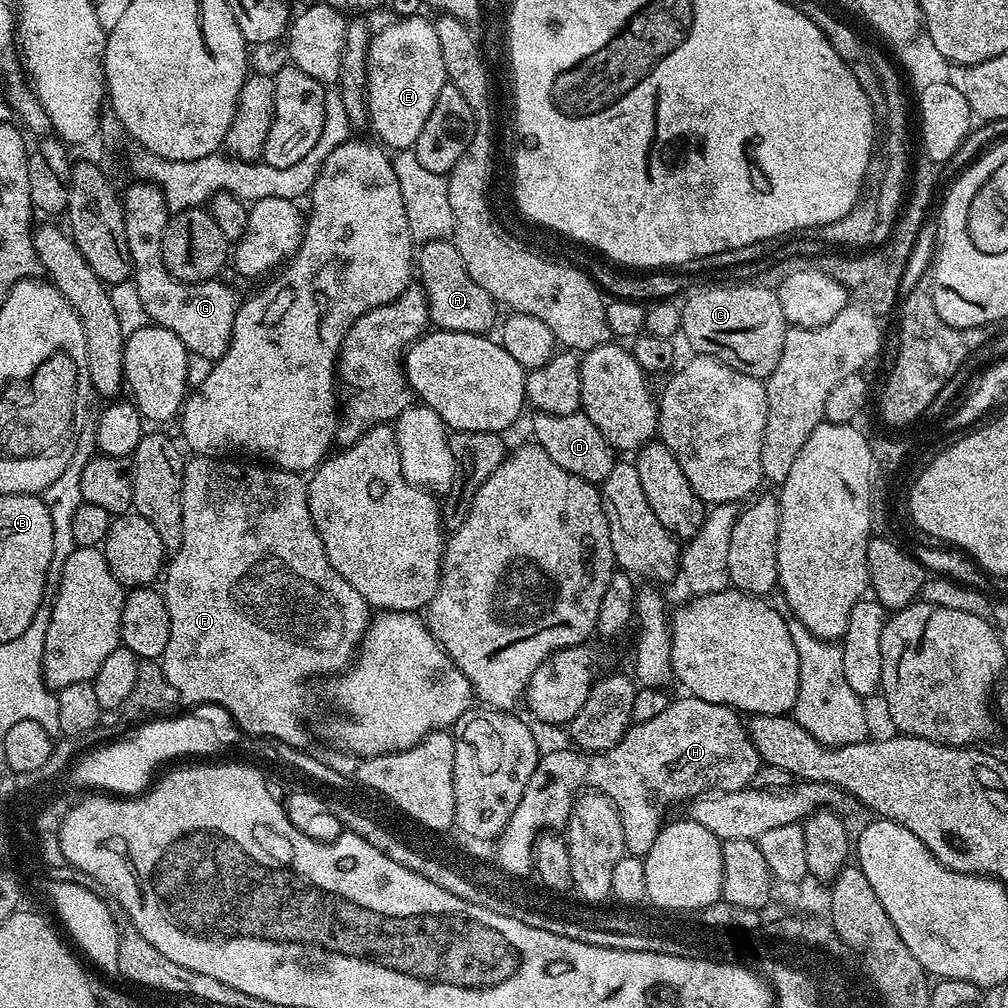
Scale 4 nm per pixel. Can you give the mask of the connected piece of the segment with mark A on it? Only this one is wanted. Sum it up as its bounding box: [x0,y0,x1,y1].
[418,239,498,334]

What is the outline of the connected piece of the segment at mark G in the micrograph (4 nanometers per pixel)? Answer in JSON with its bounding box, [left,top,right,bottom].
[122,183,238,357]

